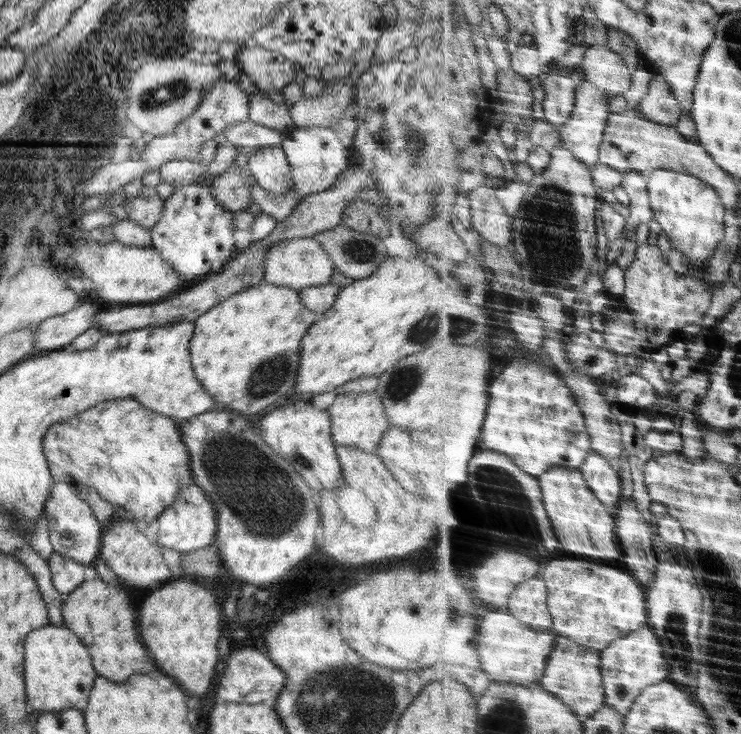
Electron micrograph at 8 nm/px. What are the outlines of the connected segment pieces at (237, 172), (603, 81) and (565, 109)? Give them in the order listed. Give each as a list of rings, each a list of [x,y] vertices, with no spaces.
[[[244,166],[228,167],[224,173],[213,179],[211,196],[214,201],[228,212],[248,210],[254,216],[261,213],[254,204],[250,193],[250,168]]]
[[[608,45],[588,48],[576,72],[580,73],[582,79],[606,89],[612,96],[625,95],[633,85],[633,70],[620,54]]]
[[[560,70],[542,75],[542,86],[546,90],[546,118],[562,128],[568,124],[572,112],[577,106],[577,88],[574,74]]]

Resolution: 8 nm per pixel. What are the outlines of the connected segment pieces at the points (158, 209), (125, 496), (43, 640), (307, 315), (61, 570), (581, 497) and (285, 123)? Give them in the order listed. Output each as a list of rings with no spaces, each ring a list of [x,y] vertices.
[[[143,185],[135,198],[125,202],[124,210],[128,214],[128,219],[134,220],[146,230],[151,230],[162,218],[164,206],[165,200],[160,198],[154,187]]]
[[[131,398],[102,401],[62,423],[53,424],[44,435],[43,450],[53,484],[76,481],[94,487],[104,500],[117,508],[131,510],[133,521],[141,527],[147,527],[158,519],[161,511],[176,500],[182,486],[195,482],[188,449],[182,442],[177,420],[147,409]]]
[[[48,624],[29,632],[24,640],[24,658],[26,702],[33,715],[68,708],[83,711],[86,708],[97,673],[88,649],[74,631],[66,626]]]
[[[262,282],[233,294],[194,320],[190,363],[196,379],[216,401],[219,410],[256,414],[276,405],[280,397],[289,398],[294,389],[300,368],[302,338],[317,318],[316,313],[302,303],[299,289]]]
[[[54,552],[47,560],[54,588],[64,597],[71,594],[84,581],[84,564]]]
[[[552,468],[542,478],[544,502],[554,522],[556,534],[566,542],[566,548],[574,554],[582,554],[582,558],[622,558],[622,538],[618,536],[618,514],[608,510],[608,506],[594,494],[588,486],[582,470],[574,468]]]
[[[258,91],[250,96],[249,120],[278,132],[294,125],[287,105],[277,103],[274,96]]]

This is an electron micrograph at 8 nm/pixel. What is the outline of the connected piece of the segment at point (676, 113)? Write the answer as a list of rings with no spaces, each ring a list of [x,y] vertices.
[[[657,76],[650,86],[650,94],[646,94],[636,108],[645,112],[654,122],[668,126],[676,126],[685,116],[683,102],[674,93],[672,83],[665,76]]]

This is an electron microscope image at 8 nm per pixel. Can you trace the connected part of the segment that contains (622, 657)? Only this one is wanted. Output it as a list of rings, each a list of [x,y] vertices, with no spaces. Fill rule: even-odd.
[[[650,624],[644,625],[642,630],[633,632],[630,636],[613,642],[605,651],[602,651],[602,674],[606,687],[606,704],[616,707],[625,715],[630,713],[637,704],[638,697],[649,686],[665,681],[670,674],[670,662],[664,656],[664,646],[660,636],[654,632]]]

